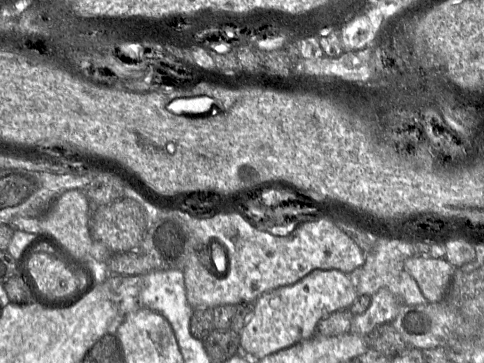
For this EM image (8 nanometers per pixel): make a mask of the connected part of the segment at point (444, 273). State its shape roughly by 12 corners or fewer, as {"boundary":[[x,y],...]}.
{"boundary":[[418,254],[404,261],[426,300],[445,299],[456,268]]}

